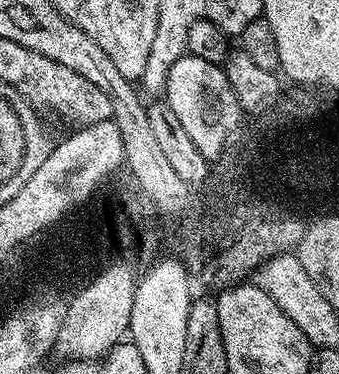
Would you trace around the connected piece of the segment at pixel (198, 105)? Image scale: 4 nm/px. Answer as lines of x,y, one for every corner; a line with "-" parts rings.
184,55
181,59
177,59
177,63
173,63
173,67
169,67
165,102
173,109
178,122
185,127
189,139
193,139
193,147
197,147
197,151
201,151
204,159
214,159
221,154
223,139
231,136
231,129
235,129
241,120
239,100
237,95
233,95
233,87
229,87
226,72
220,66
209,63
200,57

